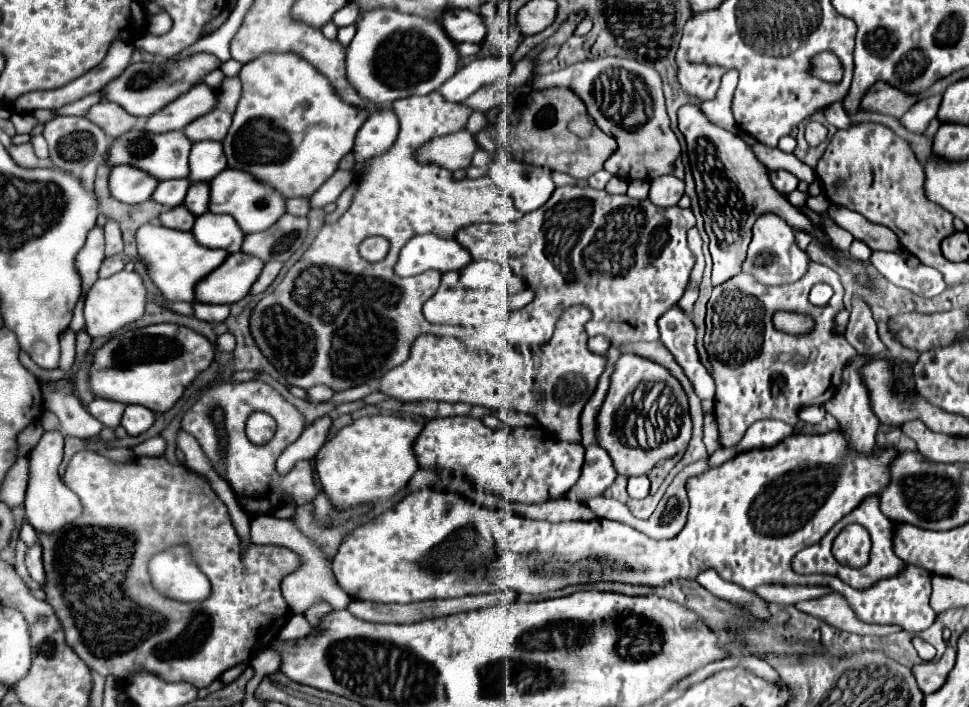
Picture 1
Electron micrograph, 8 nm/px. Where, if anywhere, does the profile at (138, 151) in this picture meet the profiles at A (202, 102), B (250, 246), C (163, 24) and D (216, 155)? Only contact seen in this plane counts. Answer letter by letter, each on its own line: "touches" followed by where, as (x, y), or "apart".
A: touches (161, 132)
B: apart
C: apart
D: touches (188, 160)

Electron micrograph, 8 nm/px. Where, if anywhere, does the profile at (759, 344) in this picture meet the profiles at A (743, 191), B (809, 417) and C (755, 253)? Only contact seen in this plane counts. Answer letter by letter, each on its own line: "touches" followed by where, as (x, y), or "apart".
A: touches (726, 279)
B: touches (808, 406)
C: touches (777, 284)

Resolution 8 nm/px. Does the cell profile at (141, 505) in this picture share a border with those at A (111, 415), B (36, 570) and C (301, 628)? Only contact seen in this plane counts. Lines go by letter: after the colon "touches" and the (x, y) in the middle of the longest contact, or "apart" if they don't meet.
A: apart
B: touches (42, 563)
C: touches (283, 626)

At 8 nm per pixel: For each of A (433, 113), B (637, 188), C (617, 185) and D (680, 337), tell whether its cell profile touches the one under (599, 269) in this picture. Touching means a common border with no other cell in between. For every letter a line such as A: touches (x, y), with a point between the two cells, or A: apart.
A: touches (463, 227)
B: touches (636, 198)
C: touches (614, 194)
D: touches (659, 317)

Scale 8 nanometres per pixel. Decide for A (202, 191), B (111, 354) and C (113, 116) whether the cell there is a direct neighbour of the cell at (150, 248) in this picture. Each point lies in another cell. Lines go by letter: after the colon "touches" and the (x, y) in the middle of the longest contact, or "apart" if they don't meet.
A: apart
B: apart
C: apart

